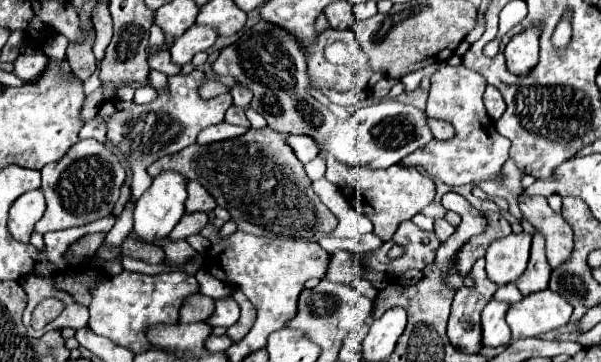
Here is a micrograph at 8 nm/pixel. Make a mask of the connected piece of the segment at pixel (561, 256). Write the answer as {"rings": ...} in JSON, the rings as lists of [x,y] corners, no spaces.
{"rings":[[[521,193],[517,197],[517,201],[519,201],[519,209],[521,209],[523,217],[545,235],[549,265],[557,267],[557,265],[565,263],[573,251],[571,227],[561,219],[559,213],[551,211],[545,197],[537,197],[537,195],[527,197]]]}

